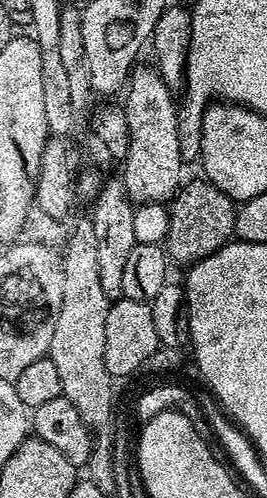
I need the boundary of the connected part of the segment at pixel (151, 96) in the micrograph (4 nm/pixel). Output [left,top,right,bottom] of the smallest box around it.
[120,64,183,205]

